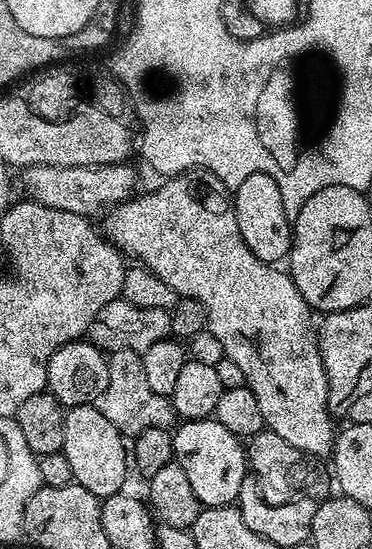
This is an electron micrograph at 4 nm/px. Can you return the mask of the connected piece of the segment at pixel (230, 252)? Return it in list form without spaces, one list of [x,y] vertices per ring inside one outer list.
[[[191,168],[189,172],[181,172],[178,176],[165,179],[163,183],[164,185],[157,192],[148,192],[145,196],[137,194],[132,199],[124,200],[116,207],[107,209],[102,216],[104,235],[115,248],[124,253],[125,257],[132,259],[133,256],[136,259],[133,261],[137,265],[149,268],[151,272],[158,274],[158,278],[162,278],[162,282],[166,282],[166,286],[170,286],[170,290],[174,290],[177,297],[194,298],[198,302],[202,302],[202,306],[206,306],[208,311],[207,331],[212,332],[214,338],[218,338],[218,342],[222,342],[222,350],[226,359],[235,362],[241,368],[246,387],[252,391],[254,398],[258,398],[258,407],[262,410],[264,427],[267,431],[278,434],[278,438],[290,442],[290,446],[298,446],[298,450],[308,456],[313,458],[331,457],[332,445],[336,443],[337,429],[332,428],[334,417],[328,411],[328,379],[324,370],[324,360],[320,357],[318,328],[315,323],[312,325],[313,309],[308,307],[302,294],[298,294],[298,286],[294,286],[291,275],[283,267],[267,264],[254,258],[254,254],[250,254],[250,246],[246,246],[246,242],[242,242],[242,233],[238,231],[238,218],[232,205],[230,190],[224,185],[222,178],[218,178],[205,168]]]

